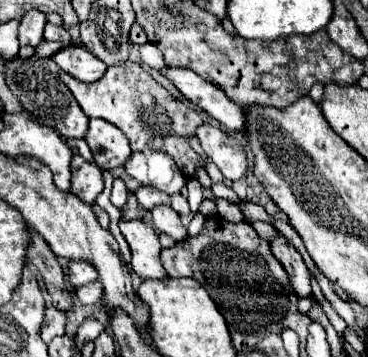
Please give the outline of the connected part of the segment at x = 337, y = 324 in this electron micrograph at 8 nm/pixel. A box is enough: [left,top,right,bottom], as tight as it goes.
[310,272,347,339]

